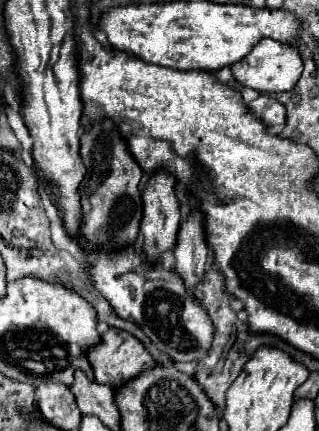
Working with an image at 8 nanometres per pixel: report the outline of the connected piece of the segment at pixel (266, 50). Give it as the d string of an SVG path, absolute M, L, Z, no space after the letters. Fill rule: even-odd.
M260 41L260 45L256 45L256 49L252 49L248 57L244 57L244 61L232 65L230 69L232 77L242 87L250 87L260 93L278 93L278 91L290 91L298 83L302 73L302 59L298 49L288 49L278 41Z

